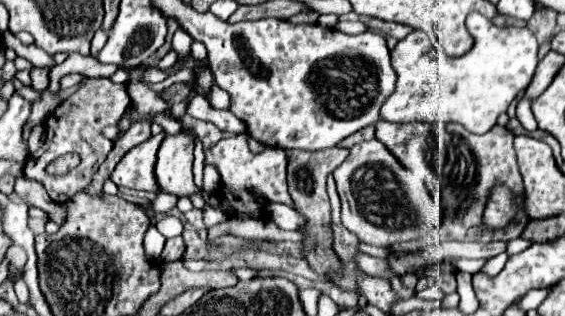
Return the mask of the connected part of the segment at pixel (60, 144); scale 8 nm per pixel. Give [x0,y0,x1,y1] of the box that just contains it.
[24,78,130,204]

